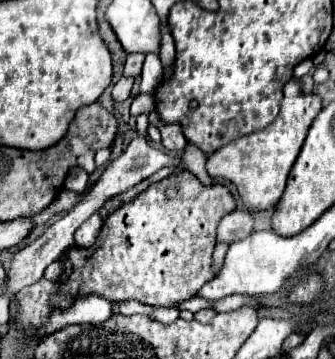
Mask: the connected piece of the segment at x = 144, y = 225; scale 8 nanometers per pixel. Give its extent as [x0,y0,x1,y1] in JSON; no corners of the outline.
[16,170,236,332]

